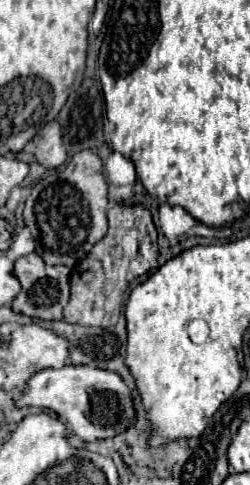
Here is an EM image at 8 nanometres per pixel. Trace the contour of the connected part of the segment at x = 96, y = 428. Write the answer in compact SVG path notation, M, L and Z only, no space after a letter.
M66 364L58 370L44 368L42 372L36 372L28 380L16 406L38 406L56 412L66 422L70 432L84 442L112 438L124 432L134 420L134 406L130 402L130 390L124 380L114 372L90 366Z

